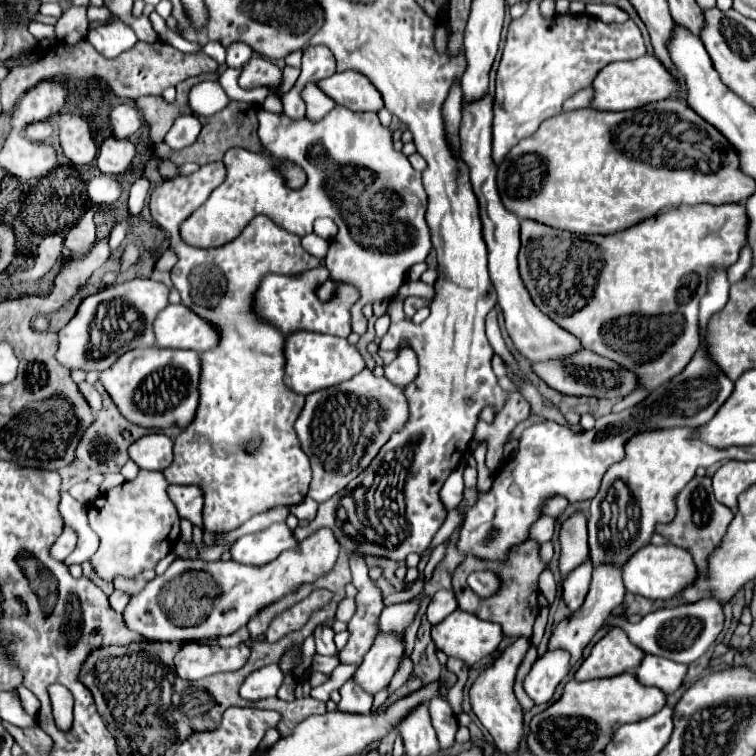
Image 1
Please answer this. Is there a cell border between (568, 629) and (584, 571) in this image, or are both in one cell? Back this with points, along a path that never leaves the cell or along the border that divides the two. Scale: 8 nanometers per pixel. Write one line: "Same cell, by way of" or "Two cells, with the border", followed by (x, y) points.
Two cells, with the border (571, 612), (577, 611), (584, 604), (586, 595), (588, 594), (591, 585), (591, 576), (594, 569)

